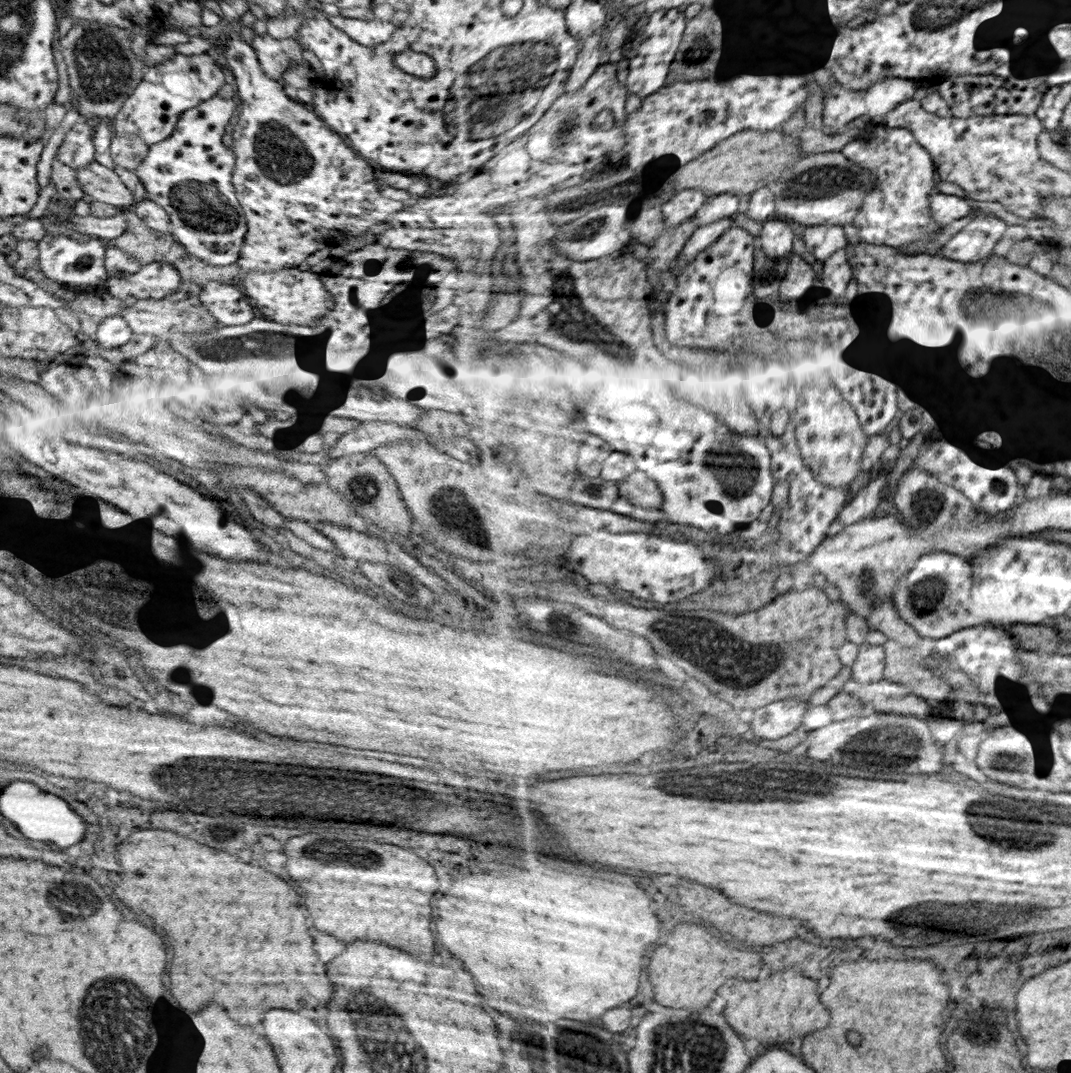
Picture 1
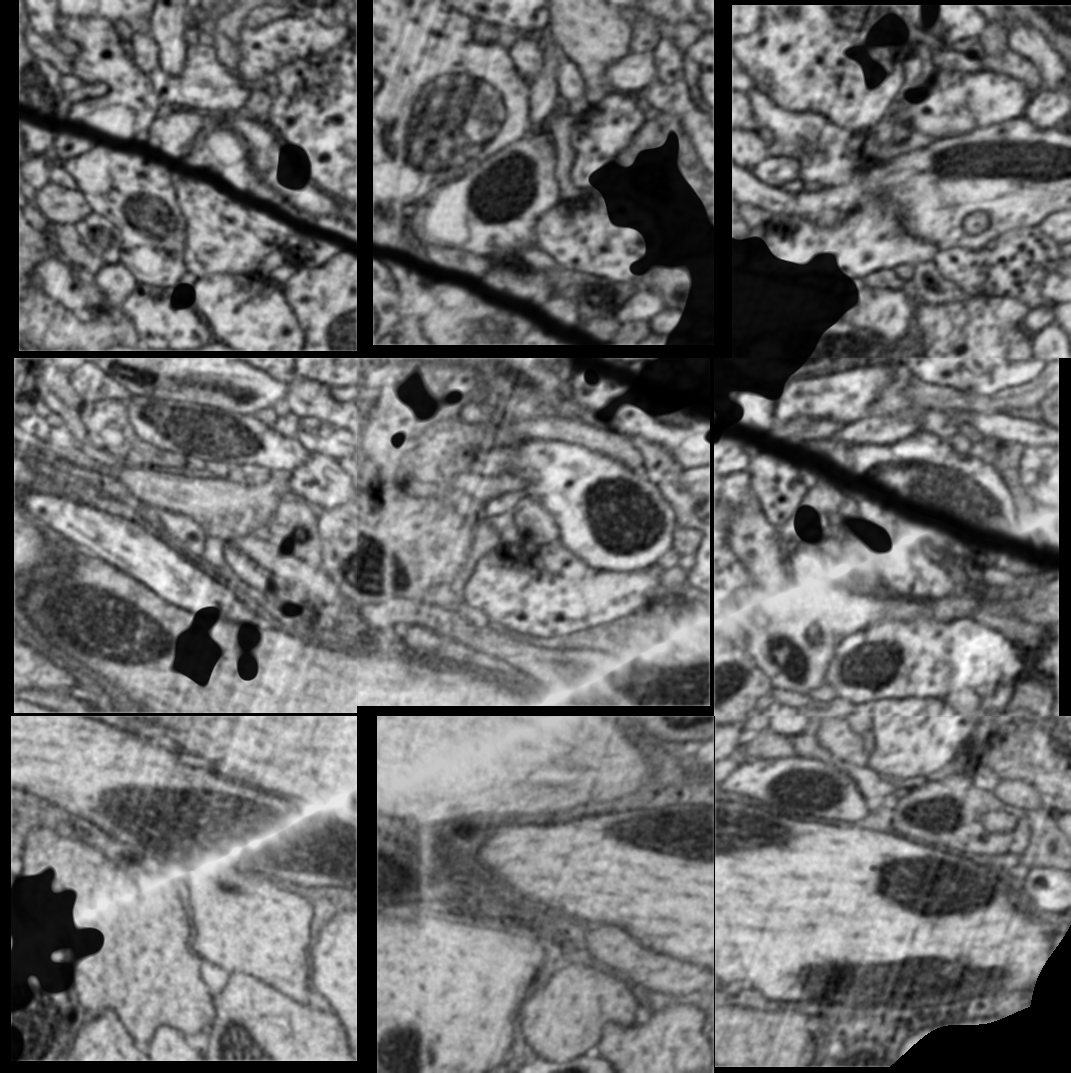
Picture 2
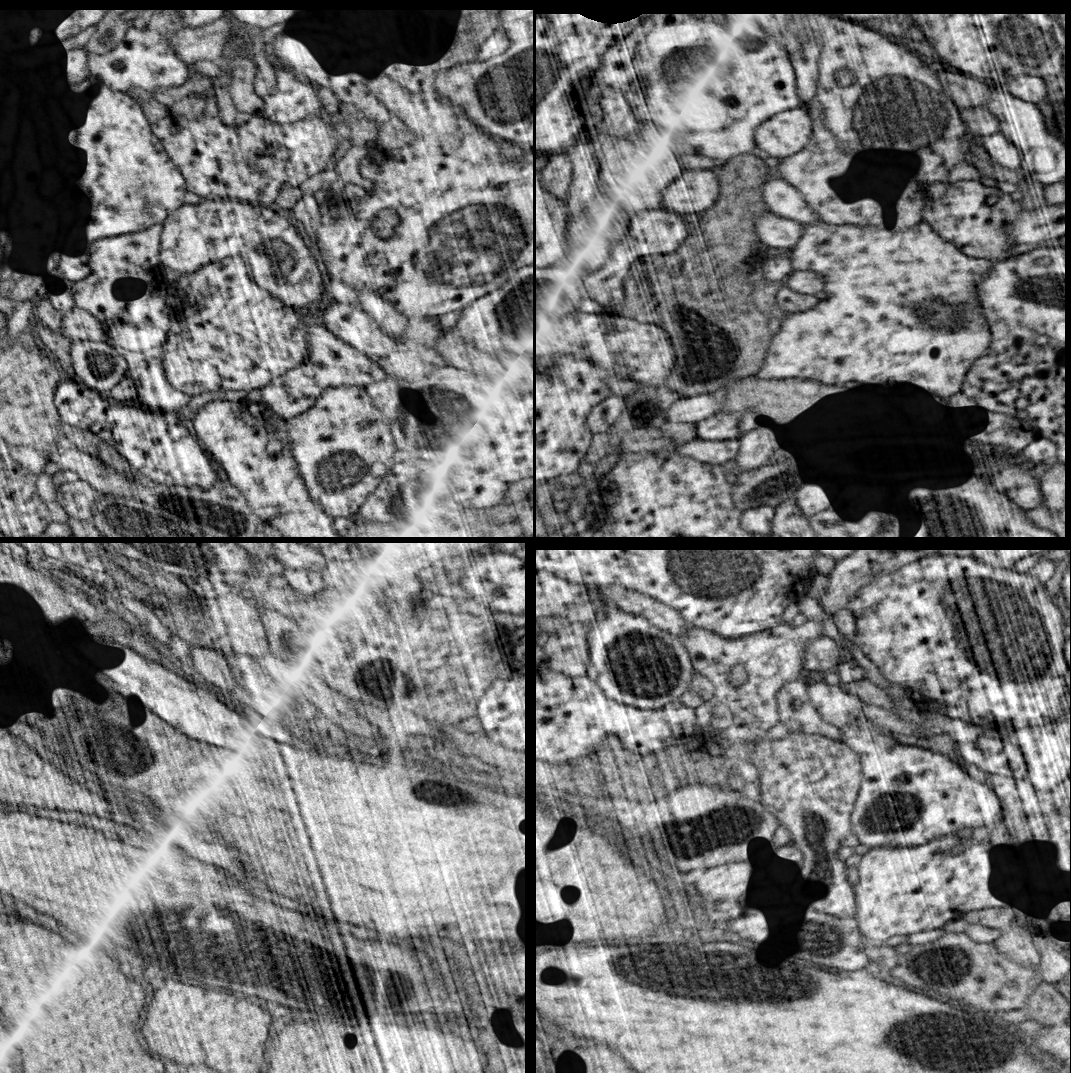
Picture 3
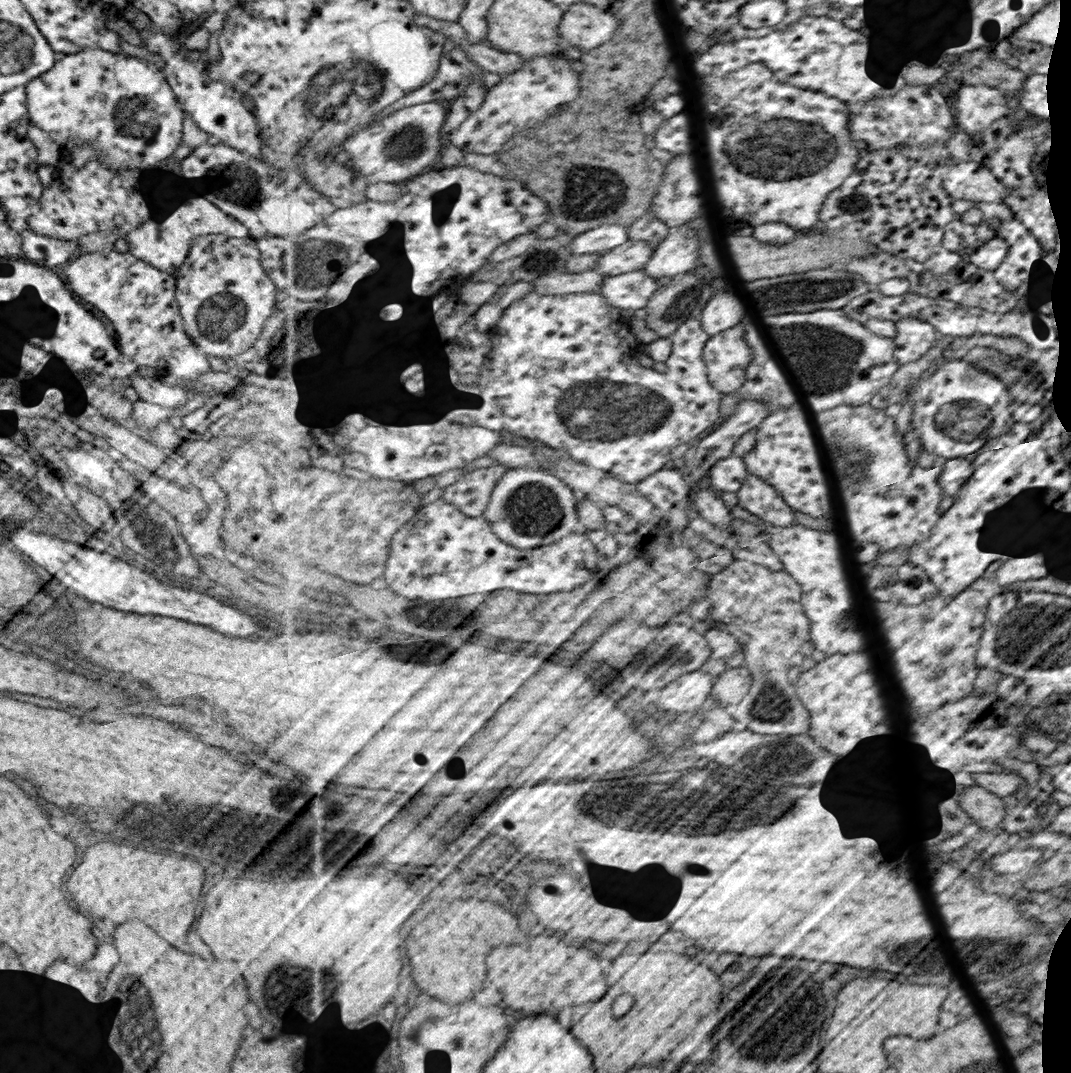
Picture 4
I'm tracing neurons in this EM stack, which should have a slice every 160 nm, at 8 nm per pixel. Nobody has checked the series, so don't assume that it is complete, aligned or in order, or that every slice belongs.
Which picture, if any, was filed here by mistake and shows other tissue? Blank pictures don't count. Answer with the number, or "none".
none

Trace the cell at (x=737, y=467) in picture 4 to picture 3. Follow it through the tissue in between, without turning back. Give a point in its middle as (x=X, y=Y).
(x=824, y=654)

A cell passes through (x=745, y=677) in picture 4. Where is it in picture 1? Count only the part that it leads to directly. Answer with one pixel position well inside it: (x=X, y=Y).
(x=870, y=666)

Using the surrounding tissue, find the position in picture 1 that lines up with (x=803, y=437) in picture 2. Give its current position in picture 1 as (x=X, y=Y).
(x=886, y=270)

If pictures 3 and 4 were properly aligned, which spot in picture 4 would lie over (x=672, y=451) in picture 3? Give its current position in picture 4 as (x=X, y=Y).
(x=553, y=293)

